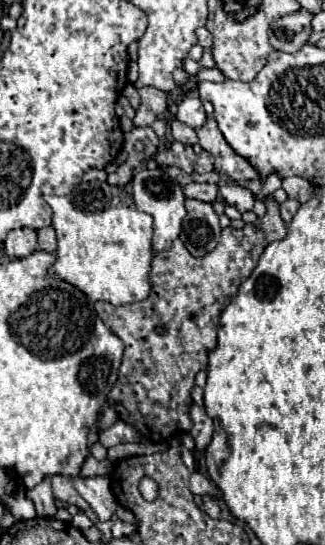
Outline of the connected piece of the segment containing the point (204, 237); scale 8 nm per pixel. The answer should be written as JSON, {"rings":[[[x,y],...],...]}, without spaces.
{"rings":[[[187,199],[185,207],[187,215],[179,239],[193,257],[205,257],[217,247],[221,239],[219,215],[213,211],[209,203],[197,199]]]}

